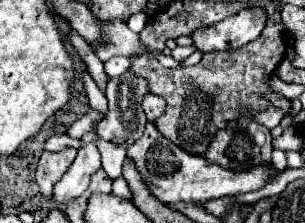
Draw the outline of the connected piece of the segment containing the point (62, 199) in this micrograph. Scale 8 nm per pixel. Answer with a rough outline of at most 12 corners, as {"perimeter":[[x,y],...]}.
{"perimeter":[[95,144],[79,150],[69,172],[55,184],[55,204],[81,196],[99,170]]}

